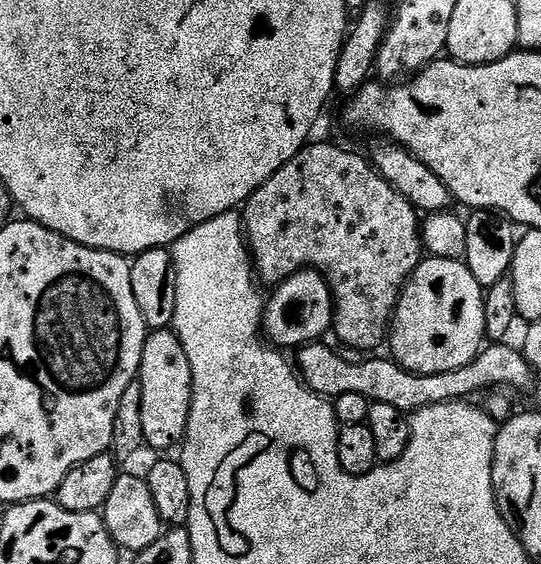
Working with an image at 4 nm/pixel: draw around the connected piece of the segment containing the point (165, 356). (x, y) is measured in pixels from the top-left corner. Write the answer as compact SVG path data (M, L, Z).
M171 327L149 331L142 350L138 382L142 386L144 443L149 449L157 448L160 454L167 453L164 452L167 448L175 449L187 437L192 405L190 358L186 358L186 350Z

